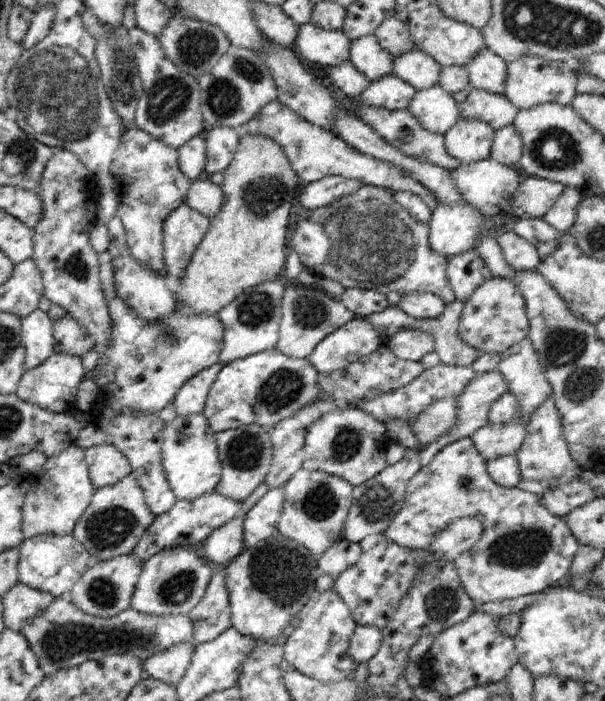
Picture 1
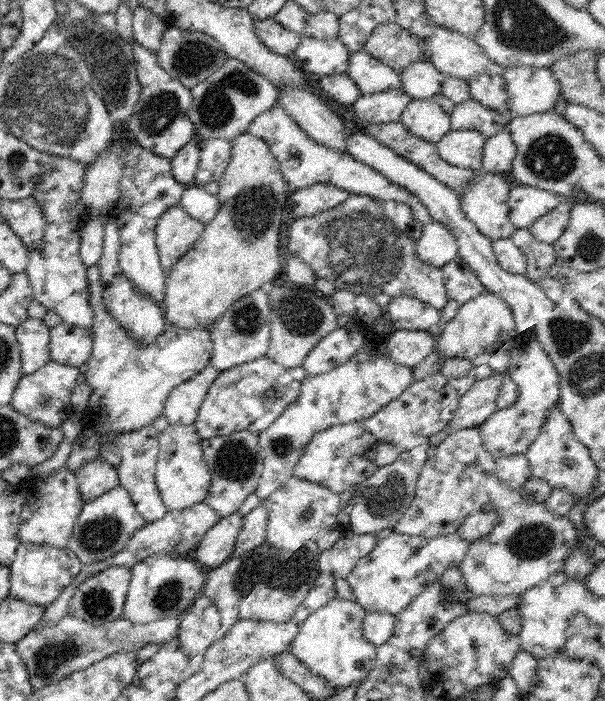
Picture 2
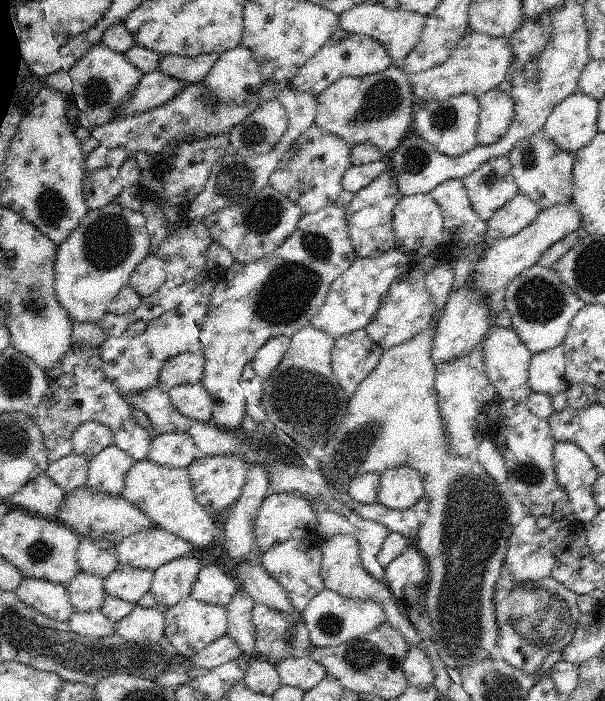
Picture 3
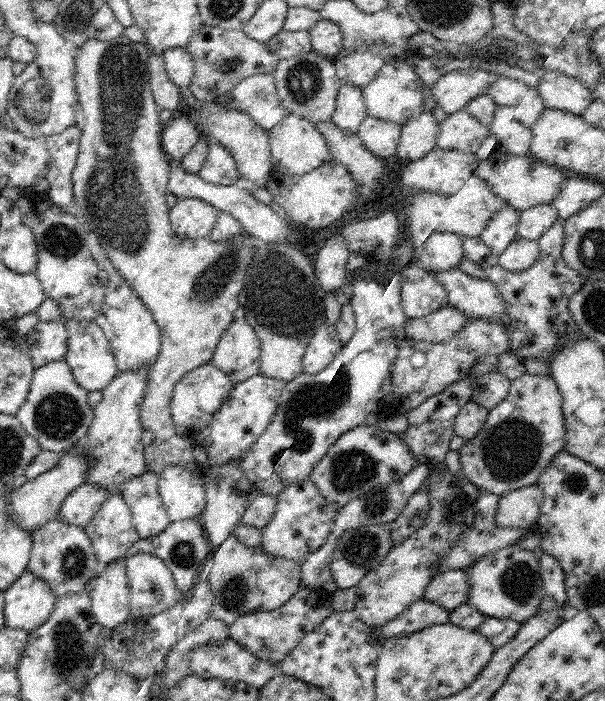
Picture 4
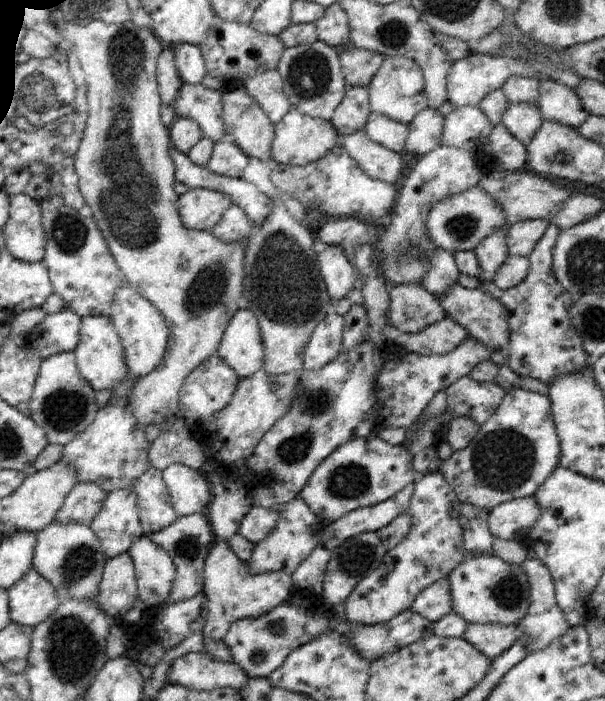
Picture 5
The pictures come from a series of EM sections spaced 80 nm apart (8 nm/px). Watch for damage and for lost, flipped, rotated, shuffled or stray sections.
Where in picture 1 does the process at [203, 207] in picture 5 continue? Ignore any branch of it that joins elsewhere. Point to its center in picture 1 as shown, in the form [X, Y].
[184, 232]

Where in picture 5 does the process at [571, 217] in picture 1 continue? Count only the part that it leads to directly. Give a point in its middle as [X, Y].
[522, 237]

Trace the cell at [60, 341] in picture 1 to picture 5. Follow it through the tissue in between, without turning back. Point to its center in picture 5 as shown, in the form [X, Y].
[101, 358]

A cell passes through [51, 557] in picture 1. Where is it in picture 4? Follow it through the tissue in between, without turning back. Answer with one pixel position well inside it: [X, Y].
[28, 604]

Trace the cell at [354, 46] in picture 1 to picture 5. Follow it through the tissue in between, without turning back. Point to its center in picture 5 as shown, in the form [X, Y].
[397, 90]

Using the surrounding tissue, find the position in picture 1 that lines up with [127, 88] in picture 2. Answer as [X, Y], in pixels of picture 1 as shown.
[136, 81]

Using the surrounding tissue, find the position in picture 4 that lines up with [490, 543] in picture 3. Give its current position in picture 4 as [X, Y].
[95, 169]

